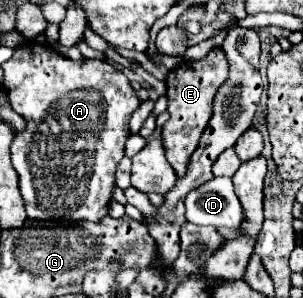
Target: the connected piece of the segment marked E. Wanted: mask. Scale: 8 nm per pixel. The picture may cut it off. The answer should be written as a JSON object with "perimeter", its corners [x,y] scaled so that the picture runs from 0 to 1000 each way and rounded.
{"perimeter":[[[703,161],[657,208],[617,208],[571,228],[551,255],[551,322],[558,322],[558,383],[564,396],[538,423],[538,497],[558,550],[571,557],[584,597],[604,597],[630,517],[644,510],[657,463],[696,396],[696,322],[729,275],[749,268],[749,195],[729,161]]]}

